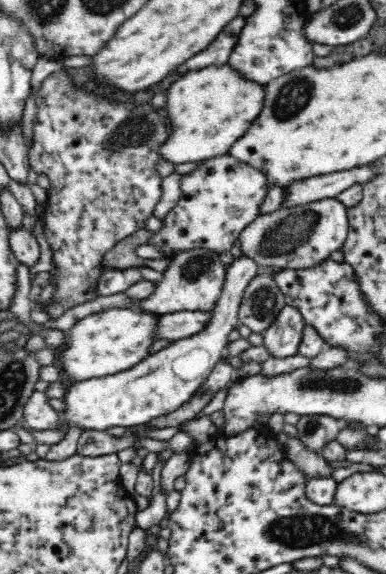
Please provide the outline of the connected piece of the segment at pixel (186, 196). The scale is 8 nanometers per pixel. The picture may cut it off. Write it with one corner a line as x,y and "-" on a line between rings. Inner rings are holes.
226,154
197,163
192,172
181,176
180,188
181,197
175,206
160,218
162,226
158,231
152,232
146,242
147,245
152,245
161,252
162,258
173,258
178,253
192,249
208,249
214,253
214,256
229,252
245,226
260,215
260,207
270,186
262,171

